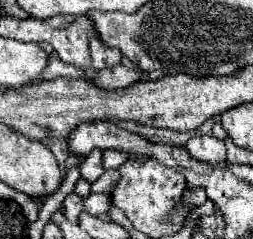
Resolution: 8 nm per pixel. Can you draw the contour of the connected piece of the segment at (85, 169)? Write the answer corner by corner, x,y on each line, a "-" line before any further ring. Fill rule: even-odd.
95,149
95,162
85,162
85,166
81,166
80,174
82,178
87,180
90,184
95,182
103,173
105,169
102,165
102,150

